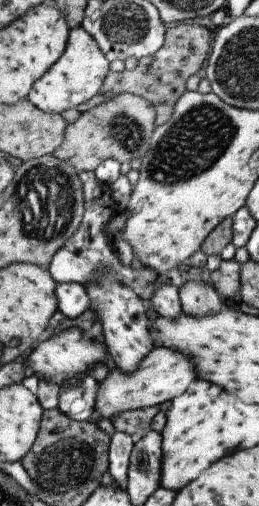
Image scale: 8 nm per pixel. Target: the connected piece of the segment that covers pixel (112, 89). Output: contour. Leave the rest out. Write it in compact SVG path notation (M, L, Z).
M178 24L173 28L165 29L164 42L162 46L150 56L138 59L132 70L124 69L119 73L108 71L104 77L99 91L86 102L75 106L81 113L87 111L97 104L110 100L112 97L122 93L138 95L154 107L154 126L164 124L173 113L173 106L176 99L185 91L186 78L198 73L202 62L206 60L210 48L210 32L206 27L196 24Z

